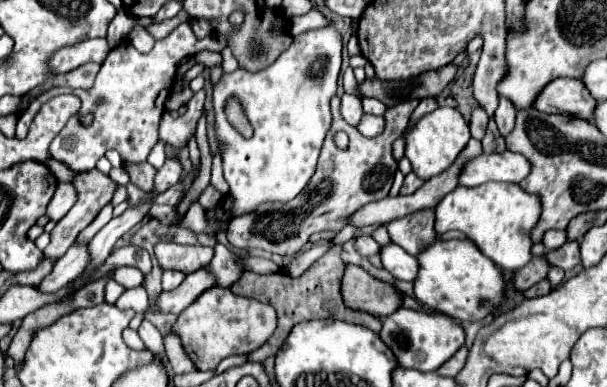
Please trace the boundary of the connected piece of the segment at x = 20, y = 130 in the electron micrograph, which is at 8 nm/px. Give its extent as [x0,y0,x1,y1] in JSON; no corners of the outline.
[16,21,228,171]

